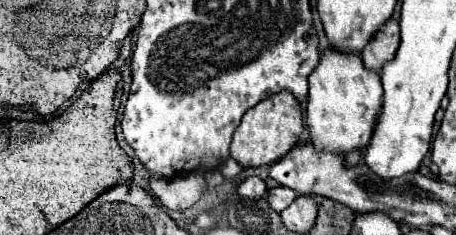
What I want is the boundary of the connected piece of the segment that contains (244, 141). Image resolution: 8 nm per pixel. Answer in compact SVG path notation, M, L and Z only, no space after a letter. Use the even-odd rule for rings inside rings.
M282 90L278 94L272 94L266 100L258 102L254 108L250 108L242 116L242 122L236 128L234 138L232 138L230 154L244 168L272 164L272 162L276 162L280 156L284 156L286 152L290 152L296 146L302 130L304 130L302 106L294 98L294 94L290 94L288 90Z

